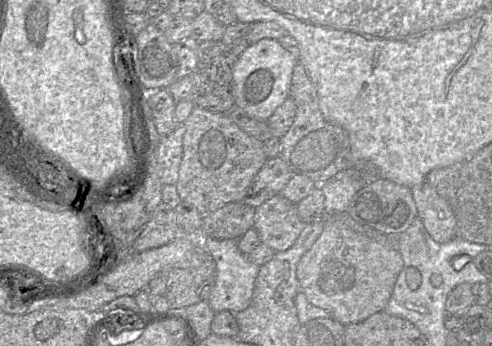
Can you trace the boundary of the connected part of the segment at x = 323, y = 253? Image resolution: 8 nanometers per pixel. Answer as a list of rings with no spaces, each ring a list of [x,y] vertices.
[[[326,222],[318,239],[298,262],[296,276],[309,303],[328,311],[345,326],[385,310],[403,266],[395,243],[380,243],[341,222]]]

